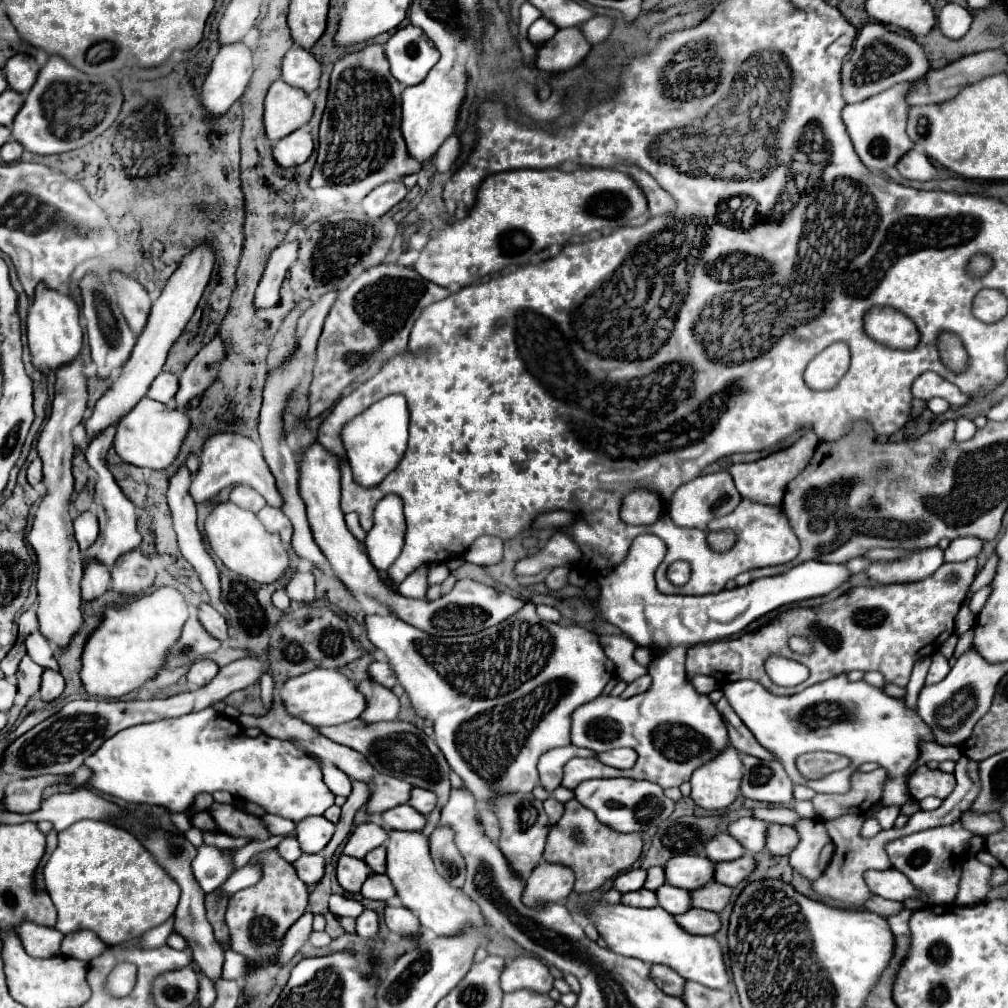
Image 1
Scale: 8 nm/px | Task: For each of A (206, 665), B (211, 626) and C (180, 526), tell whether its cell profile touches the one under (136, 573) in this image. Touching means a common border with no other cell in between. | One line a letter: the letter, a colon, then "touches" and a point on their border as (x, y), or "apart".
A: apart
B: apart
C: apart

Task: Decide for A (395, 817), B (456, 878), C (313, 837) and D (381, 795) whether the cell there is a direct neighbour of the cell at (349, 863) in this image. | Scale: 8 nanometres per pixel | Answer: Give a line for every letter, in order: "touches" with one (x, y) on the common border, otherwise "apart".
A: apart
B: apart
C: apart
D: apart

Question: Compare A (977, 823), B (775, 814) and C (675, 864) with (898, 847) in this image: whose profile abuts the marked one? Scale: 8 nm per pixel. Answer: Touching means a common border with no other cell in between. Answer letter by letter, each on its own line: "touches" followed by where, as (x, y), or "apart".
A: touches (965, 828)
B: apart
C: apart

